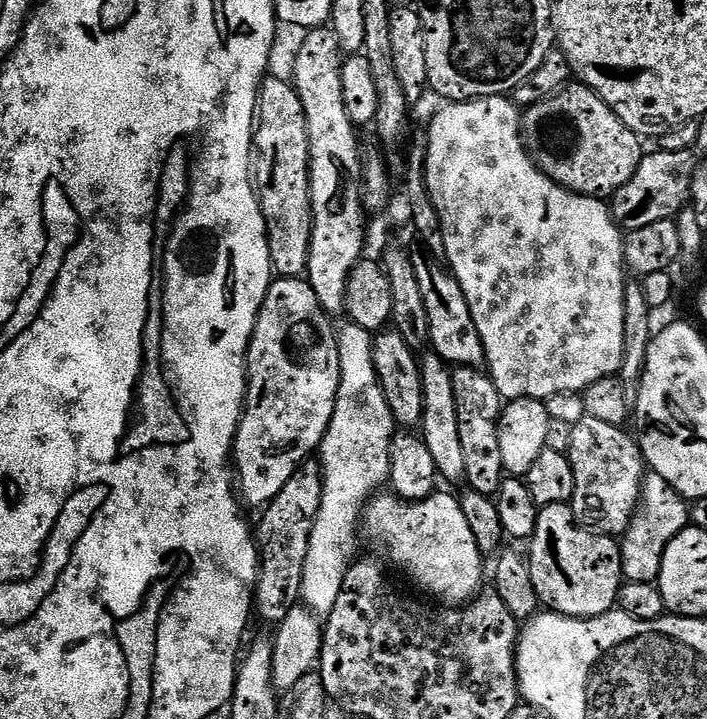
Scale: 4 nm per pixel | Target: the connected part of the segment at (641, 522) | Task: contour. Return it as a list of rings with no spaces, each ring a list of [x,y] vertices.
[[[648,472],[639,479],[636,505],[620,540],[620,568],[627,581],[630,579],[636,582],[644,582],[650,578],[655,579],[659,575],[660,558],[666,543],[670,541],[675,534],[679,533],[679,531],[687,528],[691,521],[689,520],[689,506],[691,505],[687,502],[687,499],[683,498],[680,493],[672,489],[662,476]]]

